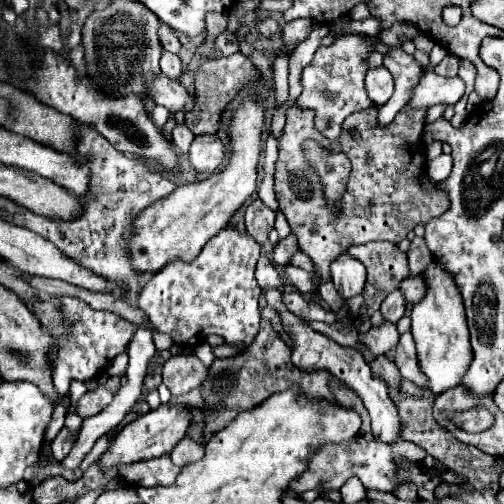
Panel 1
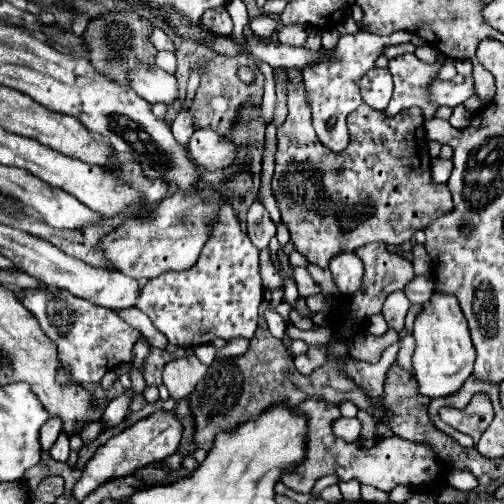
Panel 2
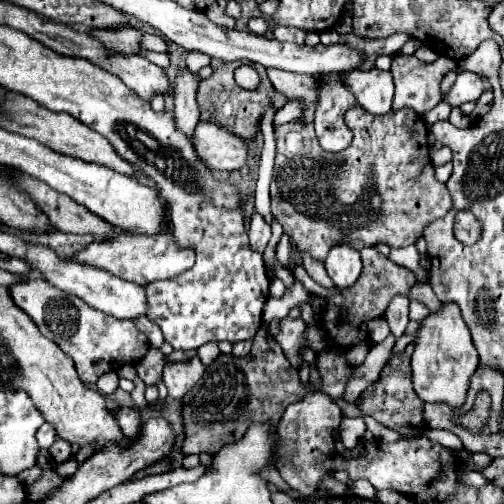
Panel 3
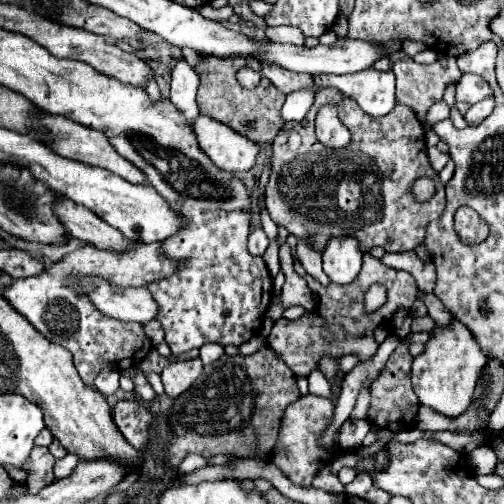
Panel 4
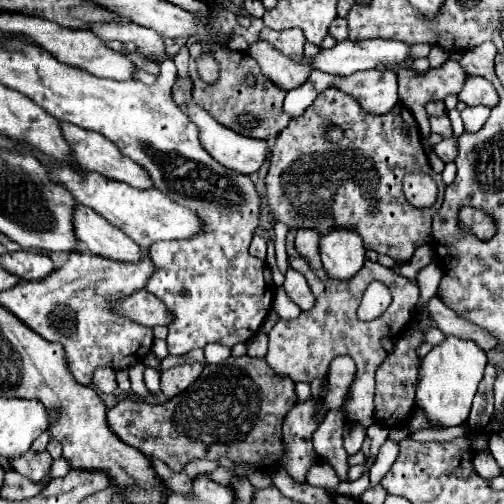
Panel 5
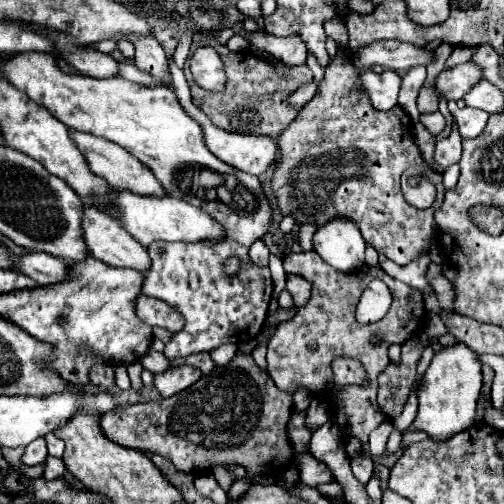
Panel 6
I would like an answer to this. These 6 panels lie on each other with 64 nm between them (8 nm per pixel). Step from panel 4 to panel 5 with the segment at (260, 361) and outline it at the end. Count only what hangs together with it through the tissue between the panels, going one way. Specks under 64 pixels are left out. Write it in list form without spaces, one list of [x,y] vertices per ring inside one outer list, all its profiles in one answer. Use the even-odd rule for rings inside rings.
[[[230,356],[222,364],[204,366],[202,376],[190,388],[186,388],[182,394],[174,396],[166,404],[152,406],[140,400],[120,400],[114,408],[108,410],[108,424],[120,440],[138,448],[142,454],[150,458],[166,462],[168,468],[172,470],[182,470],[184,464],[192,458],[218,460],[220,456],[226,456],[232,462],[248,462],[254,464],[256,468],[272,472],[272,468],[278,468],[280,462],[282,422],[288,408],[292,408],[294,402],[296,402],[294,382],[288,376],[276,374],[268,366],[266,358]]]

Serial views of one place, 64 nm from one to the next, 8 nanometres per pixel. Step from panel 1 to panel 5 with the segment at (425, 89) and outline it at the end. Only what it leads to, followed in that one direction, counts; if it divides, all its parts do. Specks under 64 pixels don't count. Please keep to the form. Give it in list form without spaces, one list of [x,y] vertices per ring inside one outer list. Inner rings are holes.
[[[468,76],[458,100],[462,100],[468,106],[476,106],[476,104],[486,104],[486,106],[496,106],[498,102],[498,94],[492,88],[492,84],[480,76]]]

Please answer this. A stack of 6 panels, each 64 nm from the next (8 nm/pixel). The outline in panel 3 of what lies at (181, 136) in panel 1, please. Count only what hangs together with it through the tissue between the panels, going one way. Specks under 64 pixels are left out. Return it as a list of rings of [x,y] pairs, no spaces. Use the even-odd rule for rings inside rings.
[[[210,65],[205,67],[205,72],[193,74],[190,70],[184,70],[174,80],[174,98],[176,98],[176,128],[184,132],[186,136],[194,134],[194,128],[198,124],[198,104],[196,104],[196,88],[200,80],[208,78],[212,74]]]

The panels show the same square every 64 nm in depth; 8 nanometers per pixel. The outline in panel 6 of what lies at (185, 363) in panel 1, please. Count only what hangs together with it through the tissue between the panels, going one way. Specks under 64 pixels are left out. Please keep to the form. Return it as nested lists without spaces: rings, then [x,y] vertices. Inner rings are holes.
[[[174,366],[154,376],[154,386],[162,394],[162,398],[170,398],[188,386],[192,386],[202,376],[200,368],[194,366]]]

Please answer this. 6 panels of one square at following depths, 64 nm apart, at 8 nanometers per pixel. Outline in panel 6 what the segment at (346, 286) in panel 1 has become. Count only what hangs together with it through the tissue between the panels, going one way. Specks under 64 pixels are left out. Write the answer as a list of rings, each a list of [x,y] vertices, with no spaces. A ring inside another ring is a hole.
[[[332,220],[314,234],[314,250],[338,272],[354,272],[364,266],[366,242],[352,220]]]

